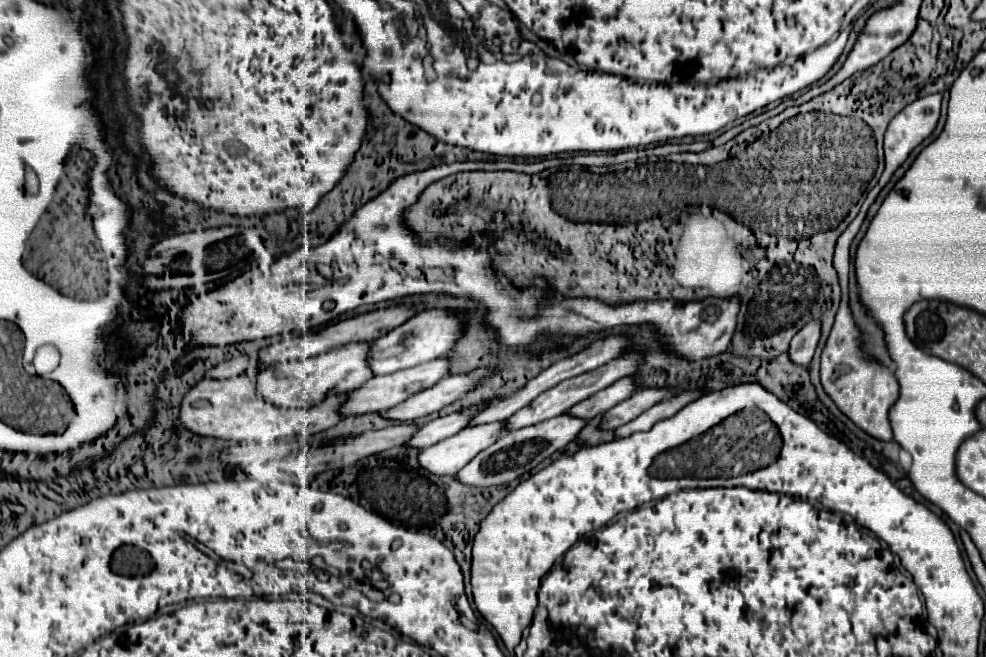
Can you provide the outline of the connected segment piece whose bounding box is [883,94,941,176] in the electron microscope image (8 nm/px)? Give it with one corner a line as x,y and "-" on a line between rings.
929,94
923,98
917,98
915,102
907,104
887,126
885,132
885,170
883,174
893,174
911,154
911,150
915,146
919,146
925,138
931,136
931,132
935,130
937,122
941,116
941,94

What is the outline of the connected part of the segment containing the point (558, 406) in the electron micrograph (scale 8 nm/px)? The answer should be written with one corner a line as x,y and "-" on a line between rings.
625,354
625,356
619,356
619,358
611,360
609,364
601,366
601,368
597,368
597,370
593,370
593,372
585,372
585,374
581,374
581,376
575,376
575,378
569,378
569,380
557,384
555,388
549,388
547,392
543,392
541,396
537,396
529,406
525,406
525,408
521,408
519,412
515,412
515,414
505,422
505,432
513,432
513,430
517,430
517,428
533,426
533,424
539,424
539,422
543,422
543,420
549,420
549,418
555,418
555,416
565,414
573,404
577,404
577,402
593,396
595,392
611,386
615,380
633,374
633,372
637,370
637,364
639,364
639,362
641,362
641,356
637,356
637,354

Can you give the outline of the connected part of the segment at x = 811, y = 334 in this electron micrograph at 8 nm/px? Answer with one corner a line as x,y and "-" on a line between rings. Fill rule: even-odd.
813,320
809,322
803,330
799,330
793,340
791,340
791,348
789,348
789,360
793,364
799,364
803,368
809,366
813,354
815,354
815,348
817,348
817,342
819,342
819,324

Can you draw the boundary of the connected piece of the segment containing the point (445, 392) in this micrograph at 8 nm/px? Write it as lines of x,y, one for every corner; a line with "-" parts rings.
475,370
467,376
445,376
445,380
439,380
433,388
425,388
425,390
417,392
415,396
407,398
405,402
381,412
381,416
387,420
397,420
397,422
413,422
421,416
433,414
433,412
445,408
447,404
455,402
467,390
475,388
477,382
487,374
489,374
489,370

